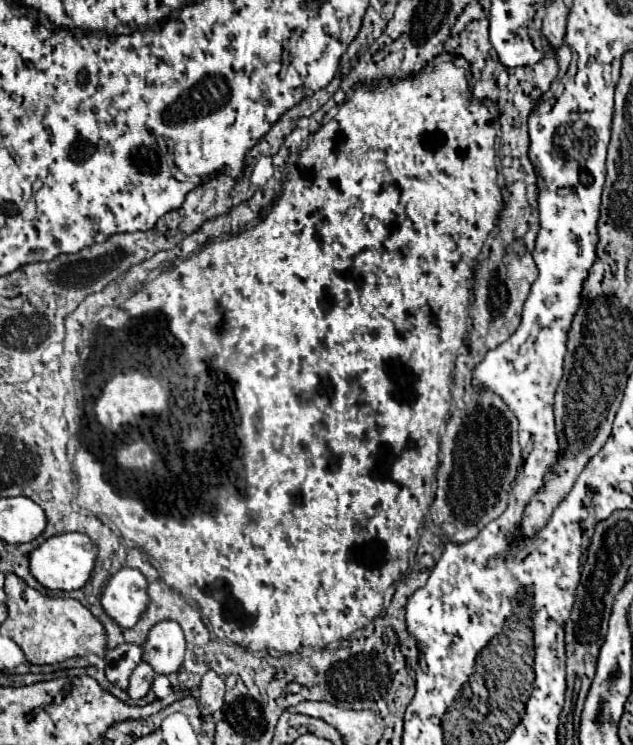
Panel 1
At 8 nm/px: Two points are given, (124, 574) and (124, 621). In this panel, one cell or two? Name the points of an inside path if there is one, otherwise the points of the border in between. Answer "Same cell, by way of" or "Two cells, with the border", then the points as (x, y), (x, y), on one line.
Same cell, by way of (128, 605)

